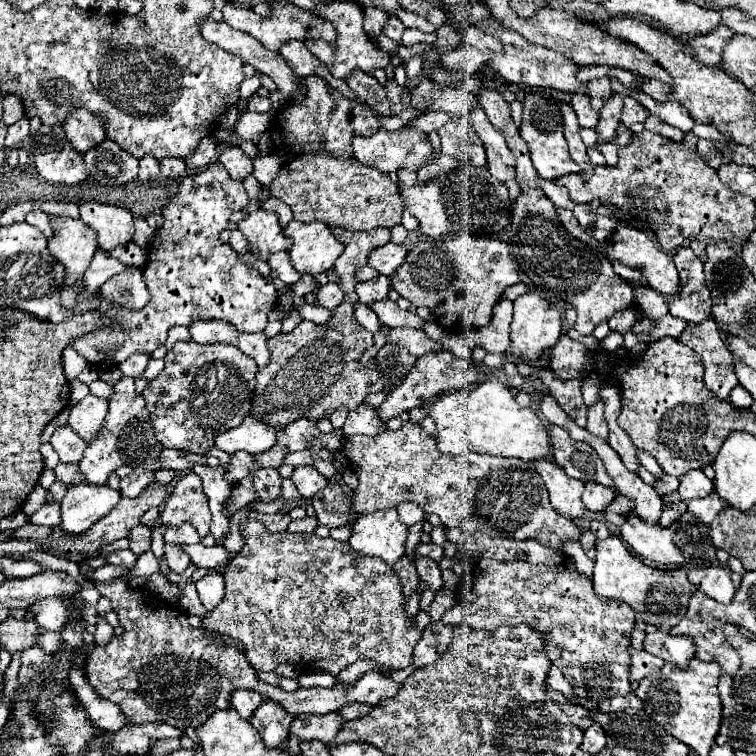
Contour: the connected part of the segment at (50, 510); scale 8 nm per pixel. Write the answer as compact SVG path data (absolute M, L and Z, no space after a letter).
M46 503L40 507L36 513L26 517L26 523L34 525L48 525L48 527L58 527L58 503Z

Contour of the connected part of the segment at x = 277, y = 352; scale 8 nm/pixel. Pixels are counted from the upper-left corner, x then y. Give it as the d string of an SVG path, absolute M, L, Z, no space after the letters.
M342 227L332 229L336 239L344 243L344 253L334 263L338 273L338 285L344 291L342 303L332 309L332 317L324 325L312 321L302 321L292 333L278 333L268 339L270 347L270 367L264 367L256 375L256 395L252 401L252 415L258 419L270 419L278 427L306 417L318 421L328 417L338 407L356 409L366 395L378 393L388 387L392 381L378 371L376 359L370 359L366 367L360 365L362 353L374 345L374 335L366 331L354 317L354 307L358 303L356 295L356 269L368 263L372 249L382 247L390 241L390 229L372 229L372 231L346 231Z

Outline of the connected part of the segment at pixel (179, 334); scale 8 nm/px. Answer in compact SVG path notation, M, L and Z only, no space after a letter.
M172 327L168 331L168 339L164 345L166 345L166 349L172 349L174 343L178 343L178 341L192 341L192 335L186 327Z

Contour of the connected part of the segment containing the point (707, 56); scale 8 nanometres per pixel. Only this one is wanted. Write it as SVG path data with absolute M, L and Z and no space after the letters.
M716 27L708 35L694 37L686 43L686 53L694 55L698 61L702 61L708 67L722 67L722 53L726 43L734 37L734 31L728 27Z

